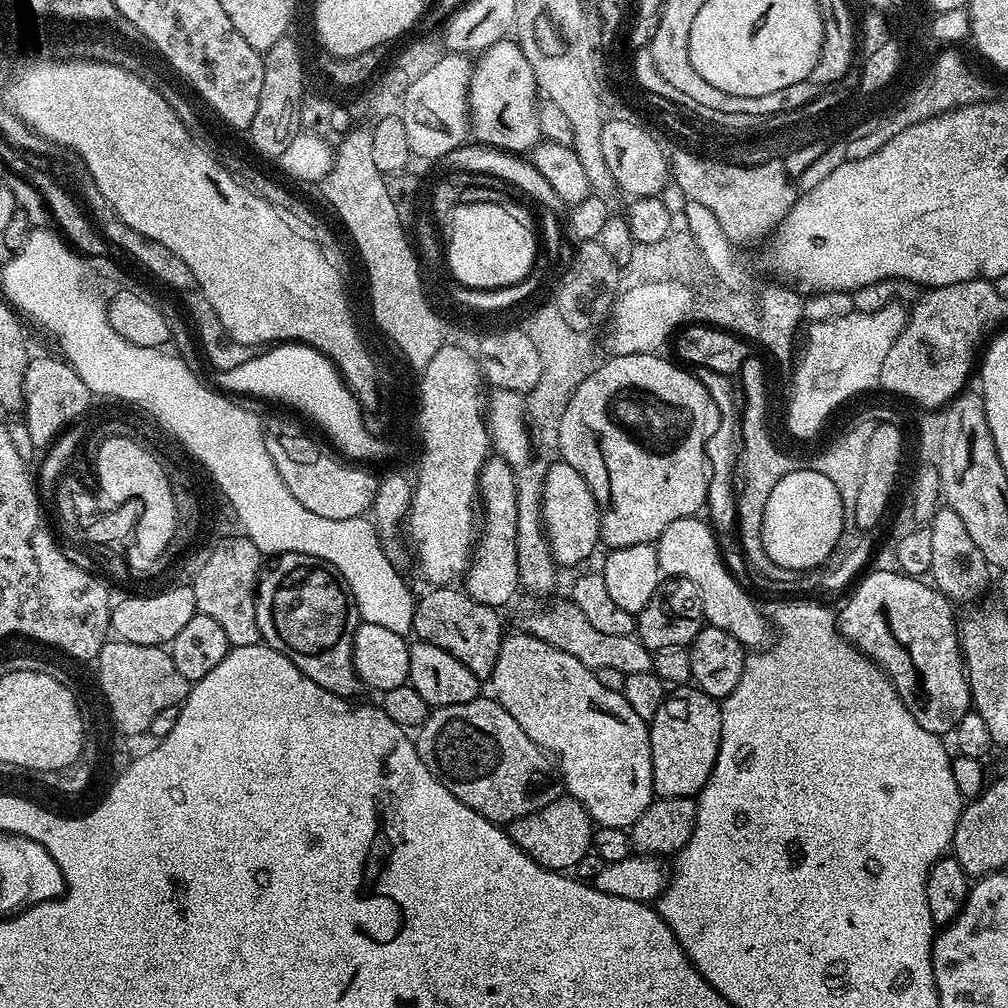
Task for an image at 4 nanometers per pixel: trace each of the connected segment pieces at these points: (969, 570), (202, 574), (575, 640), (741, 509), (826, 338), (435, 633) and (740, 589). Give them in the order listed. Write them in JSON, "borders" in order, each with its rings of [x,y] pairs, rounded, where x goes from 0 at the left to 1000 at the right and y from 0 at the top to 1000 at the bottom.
{"borders":[[[[935,502],[928,508],[928,512],[921,521],[924,530],[924,543],[926,557],[922,567],[926,580],[932,584],[937,591],[945,597],[966,597],[978,583],[980,573],[984,569],[982,561],[974,551],[974,546],[964,537],[955,521],[954,514],[944,504]]],[[[229,532],[219,535],[219,540],[203,554],[194,572],[188,575],[188,581],[192,585],[195,607],[212,613],[212,617],[220,621],[227,640],[239,643],[259,638],[254,612],[254,580],[260,570],[260,550],[245,532]]],[[[563,594],[560,595],[554,596],[553,599],[544,599],[548,597],[533,598],[536,599],[533,603],[528,603],[521,609],[520,619],[518,619],[519,626],[538,637],[546,637],[550,641],[554,641],[554,645],[562,645],[562,649],[569,649],[569,653],[573,653],[573,657],[577,657],[582,663],[588,665],[597,661],[606,661],[608,665],[617,665],[620,671],[647,666],[647,647],[635,634],[630,630],[597,629],[597,625],[585,621],[584,615],[577,609],[577,605],[573,605],[571,599],[564,597]]],[[[746,351],[742,353],[732,370],[732,376],[738,382],[739,389],[732,436],[732,460],[736,465],[738,481],[730,493],[730,519],[733,543],[741,553],[742,560],[753,568],[762,563],[762,559],[766,557],[760,550],[754,533],[754,514],[760,506],[760,498],[764,498],[764,486],[768,486],[768,482],[772,482],[772,478],[780,474],[784,467],[783,449],[779,445],[770,444],[765,431],[762,430],[762,421],[758,418],[758,408],[762,405],[761,399],[758,398],[758,361],[750,355]]],[[[886,300],[869,310],[846,308],[837,313],[801,322],[802,338],[798,341],[798,350],[795,353],[793,350],[792,360],[789,362],[790,370],[786,373],[786,394],[782,397],[782,425],[788,432],[803,435],[813,430],[822,420],[821,412],[832,401],[839,400],[844,393],[849,393],[852,389],[874,384],[875,361],[883,351],[883,343],[887,343],[893,335],[894,327],[900,324],[902,311],[900,305],[896,306],[892,300]]],[[[433,581],[421,592],[413,595],[409,614],[409,627],[413,635],[422,635],[442,649],[450,649],[462,665],[469,667],[478,677],[487,672],[490,657],[494,657],[494,645],[498,634],[496,610],[493,604],[482,601],[452,581]]],[[[678,512],[673,518],[665,518],[661,526],[657,526],[655,535],[650,537],[653,550],[653,562],[660,572],[680,571],[692,581],[696,589],[696,605],[699,616],[705,622],[720,625],[739,644],[755,644],[764,633],[764,615],[754,608],[752,600],[746,596],[745,586],[729,575],[725,565],[718,560],[715,544],[711,539],[711,531],[701,515],[690,512]]]]}

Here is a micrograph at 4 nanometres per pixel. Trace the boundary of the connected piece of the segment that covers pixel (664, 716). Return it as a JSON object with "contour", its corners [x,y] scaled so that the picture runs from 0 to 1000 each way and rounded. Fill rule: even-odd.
{"contour":[[[671,681],[660,689],[645,716],[647,785],[652,791],[691,791],[700,780],[712,752],[716,732],[715,699],[689,681]]]}

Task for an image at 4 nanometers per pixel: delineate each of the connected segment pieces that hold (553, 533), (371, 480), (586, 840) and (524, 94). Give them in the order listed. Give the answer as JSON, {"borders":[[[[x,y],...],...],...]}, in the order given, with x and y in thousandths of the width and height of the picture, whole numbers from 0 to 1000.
{"borders":[[[[553,455],[544,463],[536,495],[536,513],[540,515],[548,552],[557,564],[567,563],[585,555],[591,540],[596,539],[595,501],[591,499],[591,492],[581,474],[561,456]]],[[[270,417],[267,421],[265,418],[262,425],[264,446],[268,446],[268,454],[272,454],[280,478],[288,482],[288,490],[292,490],[304,506],[328,516],[361,512],[372,498],[374,473],[361,465],[364,463],[342,458],[320,436],[317,437],[306,433],[305,427],[290,417]]],[[[557,789],[555,794],[546,796],[546,800],[538,800],[538,804],[530,804],[530,808],[522,808],[508,814],[502,821],[504,830],[515,839],[530,855],[548,865],[563,866],[577,850],[585,845],[589,818],[585,808],[567,790]]],[[[511,39],[490,42],[471,57],[468,75],[464,78],[464,114],[466,131],[477,144],[495,147],[500,151],[524,153],[537,141],[538,129],[534,123],[533,79],[526,62],[518,54]]]]}

